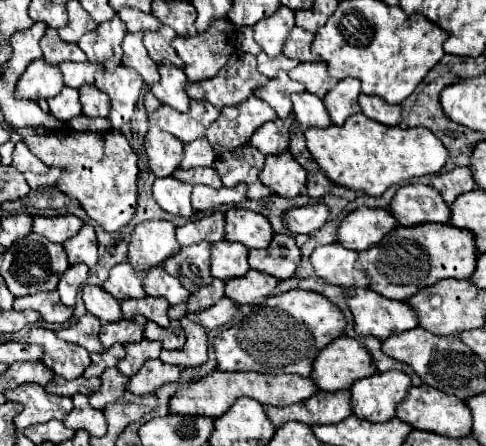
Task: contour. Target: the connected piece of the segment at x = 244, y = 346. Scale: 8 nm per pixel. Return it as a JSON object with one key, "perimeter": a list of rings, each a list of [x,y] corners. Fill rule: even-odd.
{"perimeter":[[[292,289],[272,295],[256,305],[244,319],[214,339],[218,369],[222,371],[256,371],[256,373],[294,373],[310,377],[312,361],[330,341],[342,335],[346,327],[342,311],[324,295]]]}

